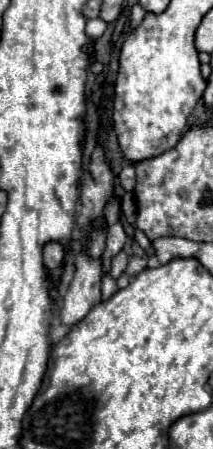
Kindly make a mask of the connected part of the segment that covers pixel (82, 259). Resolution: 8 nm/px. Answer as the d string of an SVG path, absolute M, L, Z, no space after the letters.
M79 249L75 253L75 273L59 307L63 325L73 327L95 303L101 303L101 277L101 261L89 259L87 253Z

